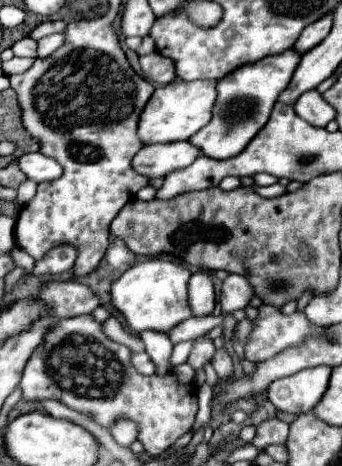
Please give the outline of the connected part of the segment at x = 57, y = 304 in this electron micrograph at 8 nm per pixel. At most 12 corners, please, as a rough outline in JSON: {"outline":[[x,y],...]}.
{"outline":[[47,281],[39,297],[59,319],[99,307],[97,295],[75,281]]}

